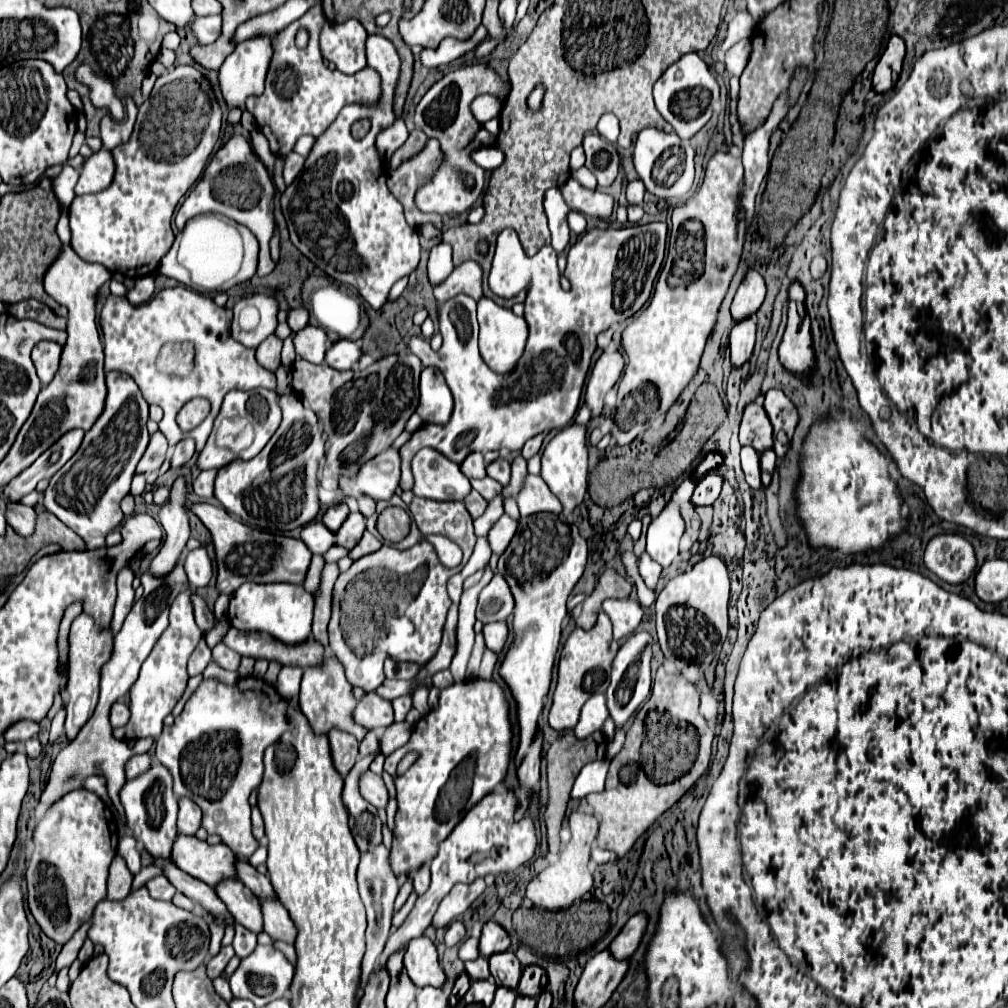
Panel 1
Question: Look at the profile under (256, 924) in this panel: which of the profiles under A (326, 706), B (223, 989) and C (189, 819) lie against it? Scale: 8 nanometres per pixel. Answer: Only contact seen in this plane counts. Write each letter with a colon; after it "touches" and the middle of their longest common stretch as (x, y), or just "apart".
A: apart
B: apart
C: apart

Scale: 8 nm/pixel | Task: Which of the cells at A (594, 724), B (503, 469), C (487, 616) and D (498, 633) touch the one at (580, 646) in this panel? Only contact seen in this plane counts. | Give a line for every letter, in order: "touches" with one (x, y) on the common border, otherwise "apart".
A: touches (582, 707)
B: apart
C: apart
D: apart

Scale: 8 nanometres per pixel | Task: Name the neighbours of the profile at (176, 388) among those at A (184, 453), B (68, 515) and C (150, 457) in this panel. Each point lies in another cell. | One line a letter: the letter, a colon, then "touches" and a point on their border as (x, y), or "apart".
A: touches (187, 438)
B: touches (134, 382)
C: touches (165, 437)

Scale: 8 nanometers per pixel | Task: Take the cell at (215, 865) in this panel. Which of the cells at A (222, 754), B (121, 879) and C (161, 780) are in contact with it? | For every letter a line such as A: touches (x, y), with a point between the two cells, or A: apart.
A: touches (231, 849)
B: apart
C: touches (172, 846)

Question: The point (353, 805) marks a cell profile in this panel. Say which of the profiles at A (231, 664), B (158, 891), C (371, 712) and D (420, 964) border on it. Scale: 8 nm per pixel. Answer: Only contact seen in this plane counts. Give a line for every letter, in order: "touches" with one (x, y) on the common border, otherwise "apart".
A: apart
B: apart
C: apart
D: apart

